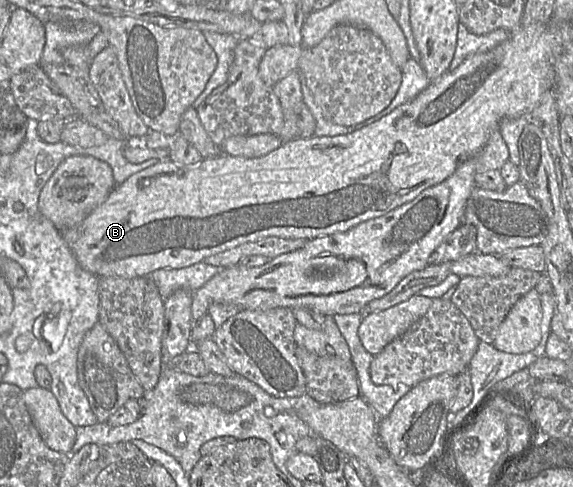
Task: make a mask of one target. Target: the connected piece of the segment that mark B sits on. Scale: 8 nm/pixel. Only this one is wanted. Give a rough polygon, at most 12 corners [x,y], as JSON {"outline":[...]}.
{"outline":[[520,27],[410,102],[258,158],[159,161],[61,231],[98,277],[348,231],[555,89]]}

